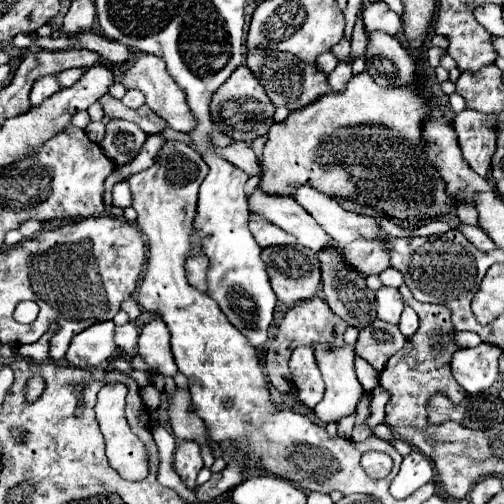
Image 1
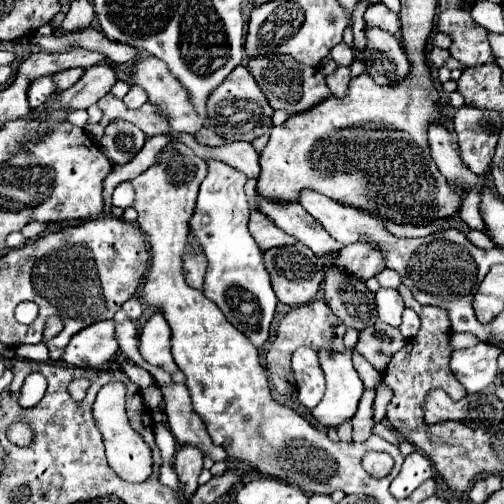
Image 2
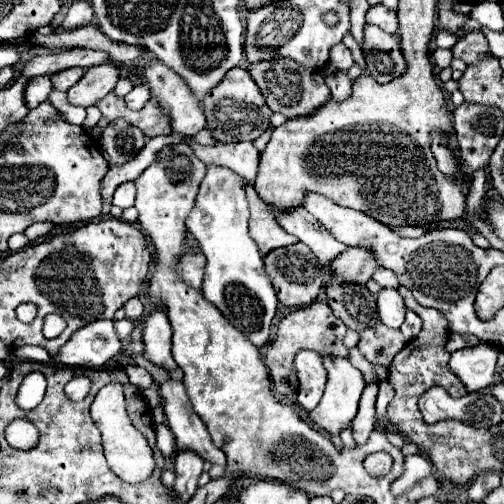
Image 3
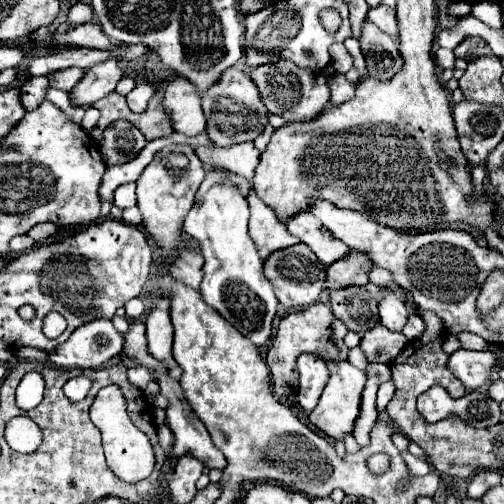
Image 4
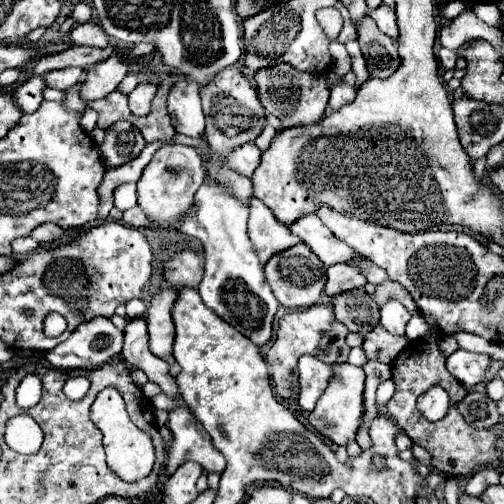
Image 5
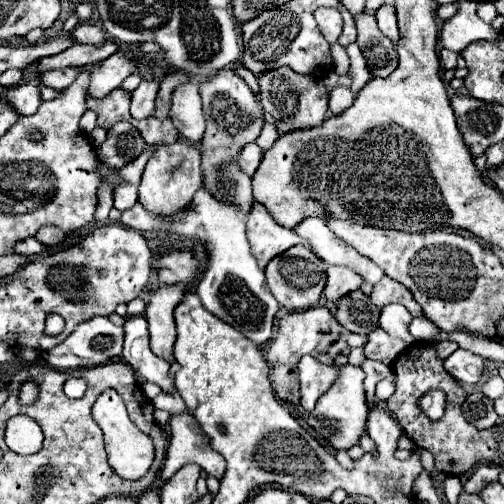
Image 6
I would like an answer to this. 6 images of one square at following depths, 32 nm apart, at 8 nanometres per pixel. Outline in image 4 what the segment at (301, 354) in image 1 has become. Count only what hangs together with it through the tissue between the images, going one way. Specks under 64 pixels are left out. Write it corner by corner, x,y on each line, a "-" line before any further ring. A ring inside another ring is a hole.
310,352
300,354
296,364
298,364
298,372
300,372
298,404
310,412
318,404
322,390
328,382
328,368
326,368
324,360
320,360
320,356
310,354

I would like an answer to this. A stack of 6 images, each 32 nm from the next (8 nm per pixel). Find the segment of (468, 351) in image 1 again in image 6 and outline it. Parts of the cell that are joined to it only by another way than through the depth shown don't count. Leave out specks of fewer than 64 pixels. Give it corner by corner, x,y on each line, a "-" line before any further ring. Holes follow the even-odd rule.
458,348
444,360
444,368
462,384
476,384
484,374
484,358

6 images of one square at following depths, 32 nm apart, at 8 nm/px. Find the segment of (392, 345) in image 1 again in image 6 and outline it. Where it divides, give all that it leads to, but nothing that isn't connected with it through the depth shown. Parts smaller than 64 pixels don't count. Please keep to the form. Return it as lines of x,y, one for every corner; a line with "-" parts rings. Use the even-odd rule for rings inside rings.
376,328
374,332
368,334
368,342
364,344
364,352
366,358
370,360
378,360
382,364
392,364
398,354
406,348
406,344
402,340
396,340
392,336
388,336
388,332
384,332
382,328

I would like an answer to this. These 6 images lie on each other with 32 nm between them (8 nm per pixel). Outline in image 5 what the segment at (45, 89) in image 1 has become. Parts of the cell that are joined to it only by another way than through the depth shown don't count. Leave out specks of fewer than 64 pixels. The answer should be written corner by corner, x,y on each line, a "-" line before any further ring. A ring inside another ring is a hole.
32,76
28,82
20,84
14,90
14,98
16,98
16,102
24,114
34,112
40,106
40,102
44,100
44,96
42,96
44,88
46,88
46,80
40,76

